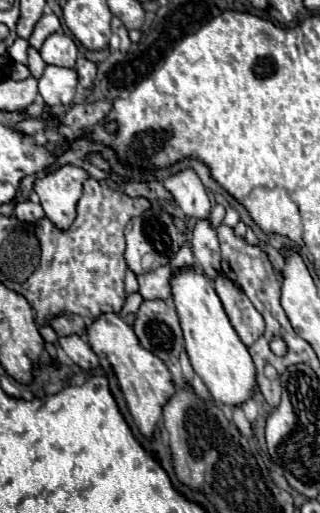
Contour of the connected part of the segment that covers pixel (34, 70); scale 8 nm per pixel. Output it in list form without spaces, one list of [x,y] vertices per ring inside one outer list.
[[[29,47],[29,65],[27,67],[31,71],[31,77],[35,77],[35,79],[39,79],[41,73],[43,73],[43,69],[45,69],[45,63],[43,63],[39,51],[33,49],[33,47]]]

